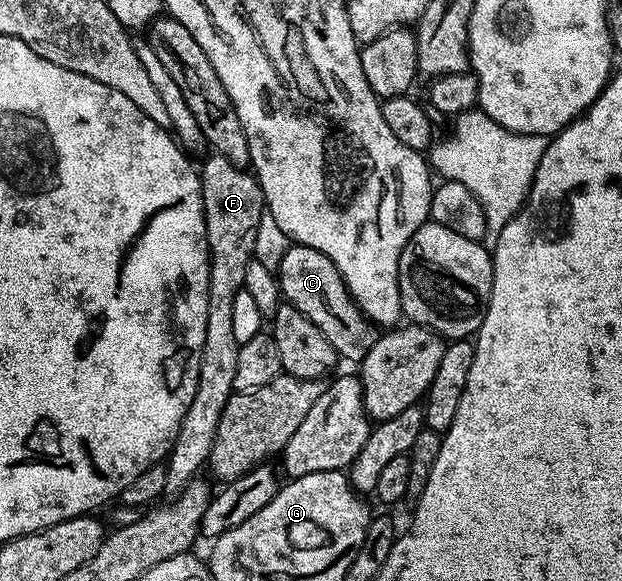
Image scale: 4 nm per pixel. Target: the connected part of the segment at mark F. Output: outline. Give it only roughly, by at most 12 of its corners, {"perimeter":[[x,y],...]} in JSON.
{"perimeter":[[221,154],[198,170],[210,259],[194,400],[166,459],[182,493],[207,463],[240,351],[234,296],[266,210]]}

